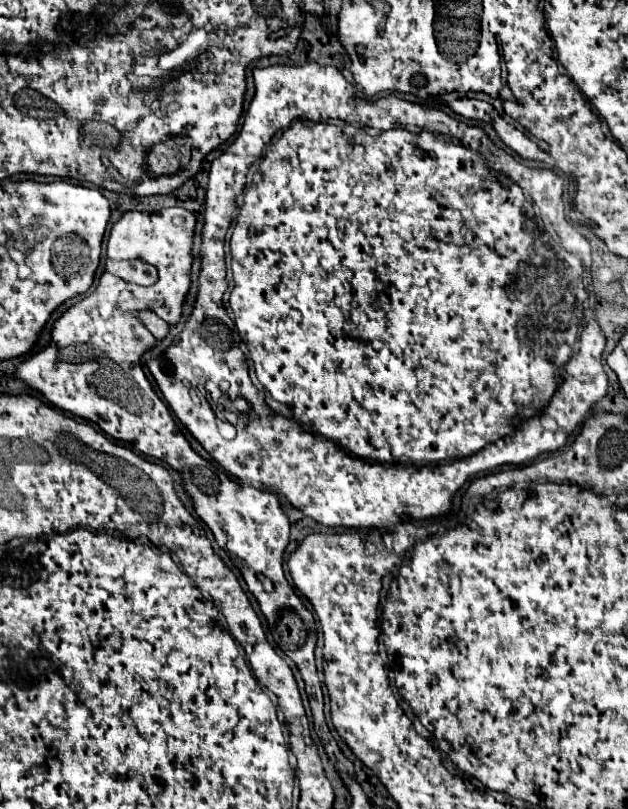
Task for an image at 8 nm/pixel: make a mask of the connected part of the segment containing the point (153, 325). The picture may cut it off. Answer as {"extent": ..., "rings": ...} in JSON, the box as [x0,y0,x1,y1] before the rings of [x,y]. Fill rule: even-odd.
{"extent":[137,312,169,339],"rings":[[[142,312],[137,315],[137,319],[139,319],[157,339],[165,339],[165,335],[169,333],[169,325],[167,325],[163,319],[159,319],[153,312]]]}

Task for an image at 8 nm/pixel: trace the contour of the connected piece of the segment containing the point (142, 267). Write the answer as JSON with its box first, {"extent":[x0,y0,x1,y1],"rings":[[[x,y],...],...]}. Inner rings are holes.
{"extent":[107,259,157,287],"rings":[[[107,259],[107,271],[115,273],[117,277],[121,277],[129,283],[137,283],[143,287],[149,287],[157,281],[157,269],[141,259],[133,259],[133,261]]]}

